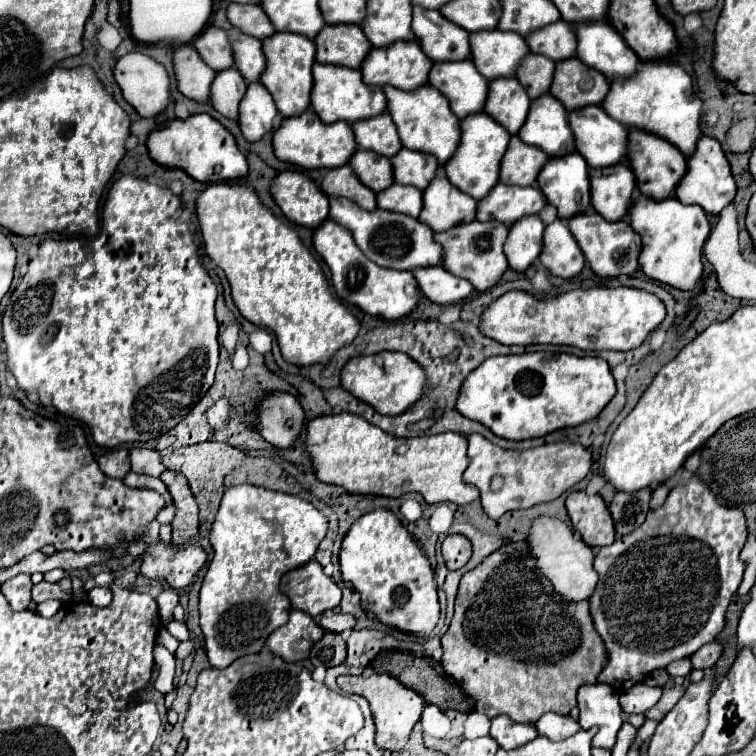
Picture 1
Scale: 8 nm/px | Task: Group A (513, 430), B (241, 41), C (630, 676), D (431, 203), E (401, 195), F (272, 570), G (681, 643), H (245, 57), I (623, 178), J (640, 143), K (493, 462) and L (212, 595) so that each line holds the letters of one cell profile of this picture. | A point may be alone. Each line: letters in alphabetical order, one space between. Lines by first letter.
A
B H
C G
D
E
F L
I
J
K

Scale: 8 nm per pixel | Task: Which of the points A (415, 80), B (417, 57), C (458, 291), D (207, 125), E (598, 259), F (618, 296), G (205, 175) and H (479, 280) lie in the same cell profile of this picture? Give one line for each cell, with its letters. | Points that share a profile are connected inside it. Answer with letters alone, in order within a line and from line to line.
A B
C
D G
E
F
H

